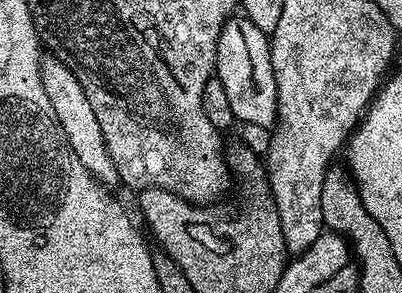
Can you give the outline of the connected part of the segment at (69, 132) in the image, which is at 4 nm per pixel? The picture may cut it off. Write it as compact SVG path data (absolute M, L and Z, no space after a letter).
M52 55L42 56L41 78L43 79L43 91L51 102L51 111L55 111L55 119L75 155L79 155L79 163L87 167L87 171L97 181L106 187L113 187L118 184L115 163L111 163L111 155L103 143L103 130L99 128L99 119L95 119L95 111L91 111L91 103L83 87L79 87L79 79L67 67L67 63L60 61Z

